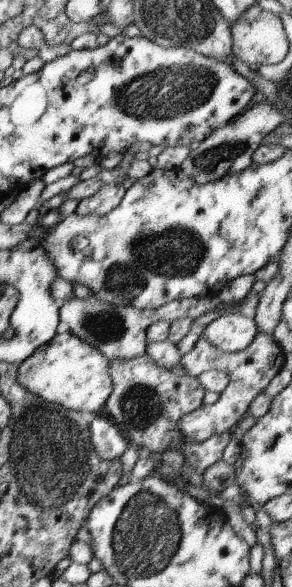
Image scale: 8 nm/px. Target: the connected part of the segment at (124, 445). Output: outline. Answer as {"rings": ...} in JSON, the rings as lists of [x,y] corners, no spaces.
{"rings":[[[91,416],[88,425],[90,444],[99,459],[106,462],[110,459],[119,459],[130,445],[127,443],[117,426],[103,416]]]}

